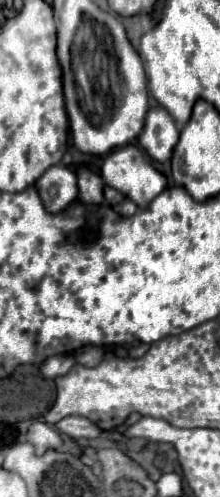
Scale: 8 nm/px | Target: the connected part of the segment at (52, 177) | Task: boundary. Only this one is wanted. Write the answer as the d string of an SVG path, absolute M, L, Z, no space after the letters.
M53 165L47 169L35 187L39 189L43 205L49 213L59 213L59 209L65 209L71 201L77 199L75 173L65 165Z

